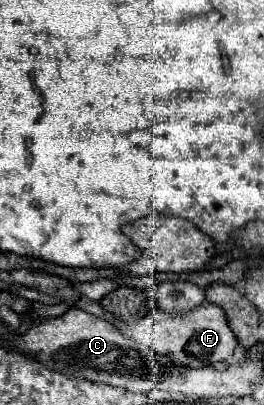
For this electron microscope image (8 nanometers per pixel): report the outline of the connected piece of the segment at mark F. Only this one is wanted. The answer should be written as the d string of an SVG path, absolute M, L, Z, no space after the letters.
M201 304L181 316L153 310L135 324L131 338L147 346L151 352L167 354L173 362L189 368L201 368L211 362L225 362L237 348L237 336L231 332L227 316L217 304Z

